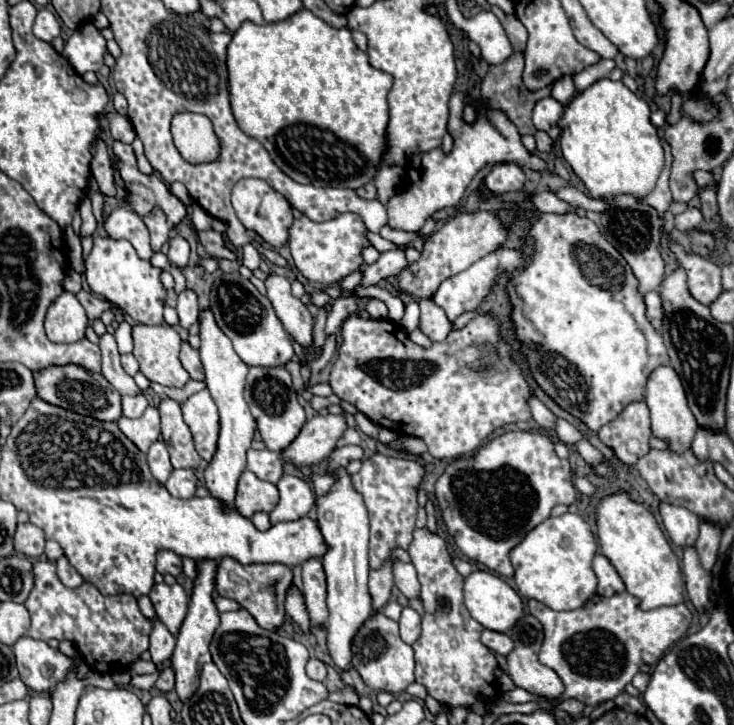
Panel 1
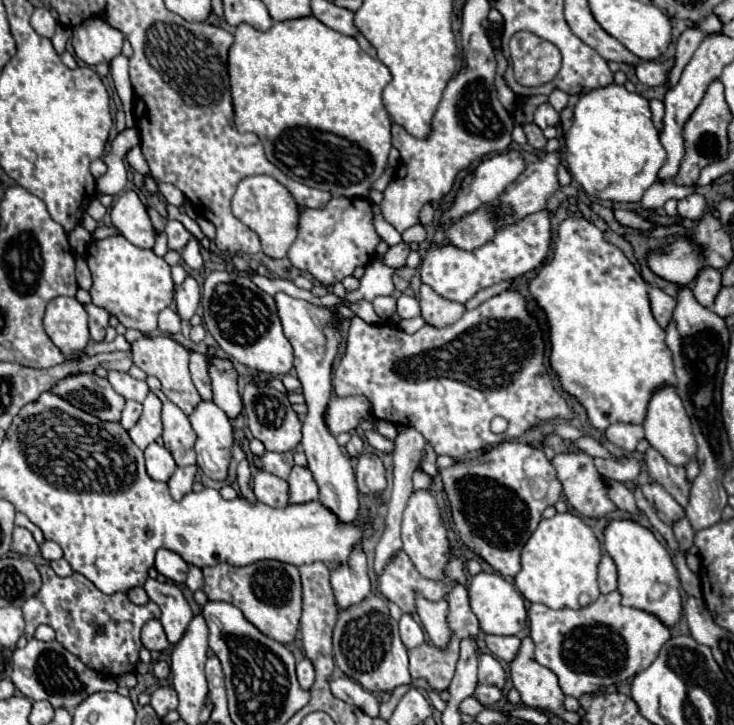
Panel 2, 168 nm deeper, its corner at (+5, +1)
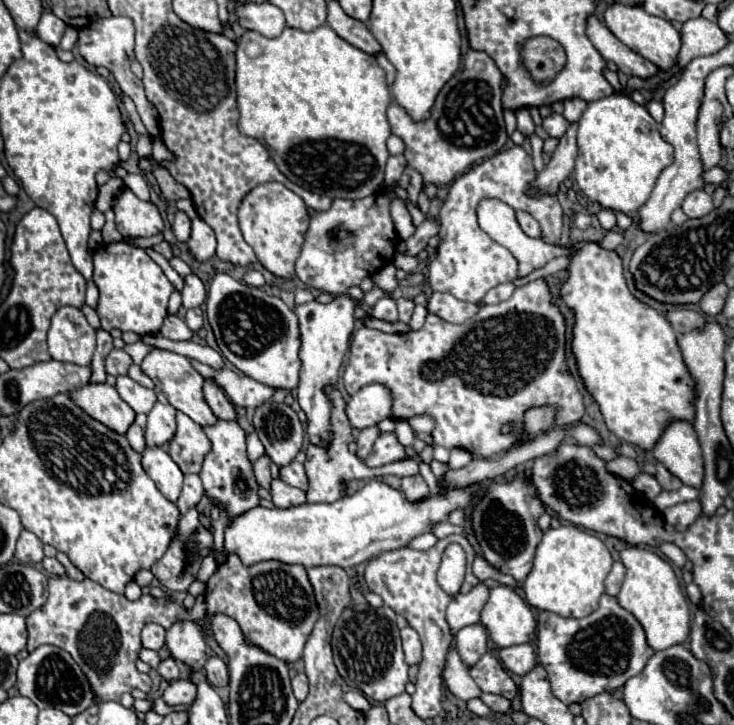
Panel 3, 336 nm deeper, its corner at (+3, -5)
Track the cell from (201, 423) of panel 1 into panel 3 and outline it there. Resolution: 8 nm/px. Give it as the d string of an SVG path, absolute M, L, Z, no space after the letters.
M217 420L213 426L205 426L203 430L211 440L211 450L203 458L203 468L199 476L203 480L205 492L213 496L221 506L227 506L229 518L235 518L235 514L243 514L243 510L249 510L251 506L259 504L259 486L255 482L253 466L245 454L245 434L235 420Z

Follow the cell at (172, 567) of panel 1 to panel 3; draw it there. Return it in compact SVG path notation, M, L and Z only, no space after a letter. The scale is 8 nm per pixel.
M191 508L185 516L181 516L179 520L179 532L173 538L171 546L167 548L165 556L153 566L153 574L159 578L159 582L171 590L171 592L187 592L187 588L191 586L191 582L197 578L201 560L207 556L209 548L213 546L213 536L209 530L205 530L199 524L199 512L197 508Z

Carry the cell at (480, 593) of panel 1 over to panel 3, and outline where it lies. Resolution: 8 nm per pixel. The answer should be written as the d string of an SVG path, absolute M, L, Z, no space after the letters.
M503 584L489 590L487 604L481 610L481 624L499 648L531 642L537 626L529 604L511 586Z

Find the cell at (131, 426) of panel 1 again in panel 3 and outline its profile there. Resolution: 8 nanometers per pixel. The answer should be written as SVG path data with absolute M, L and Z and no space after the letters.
M157 402L153 410L147 414L147 426L145 426L145 444L151 446L163 446L167 444L175 434L175 408L171 404Z

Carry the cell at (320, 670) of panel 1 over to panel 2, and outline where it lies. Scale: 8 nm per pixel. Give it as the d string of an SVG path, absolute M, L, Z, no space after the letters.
M303 658L303 660L297 664L297 678L299 678L299 686L301 686L303 690L309 690L309 688L311 688L311 684L313 684L313 680L315 680L315 670L313 670L313 664L311 664L307 658Z

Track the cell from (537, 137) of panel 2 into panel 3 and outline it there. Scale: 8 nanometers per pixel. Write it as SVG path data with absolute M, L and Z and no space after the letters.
M521 108L521 110L515 112L515 116L517 116L517 130L523 132L527 138L533 136L533 132L535 132L535 124L533 124L529 112L527 112L525 108Z

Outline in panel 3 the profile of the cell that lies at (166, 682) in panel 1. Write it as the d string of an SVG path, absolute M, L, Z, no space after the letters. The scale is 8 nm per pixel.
M173 658L163 660L163 662L159 664L157 672L159 672L159 674L161 674L161 676L167 680L167 682L179 680L179 668L177 668L177 664L175 664L175 660L173 660Z

